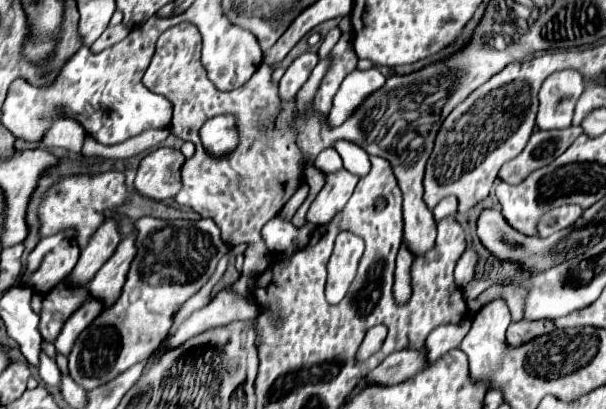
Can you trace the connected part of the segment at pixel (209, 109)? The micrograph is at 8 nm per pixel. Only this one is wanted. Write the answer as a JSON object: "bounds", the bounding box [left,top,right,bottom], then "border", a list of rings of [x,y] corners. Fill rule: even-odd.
{"bounds":[143,23,309,277],"border":[[[179,23],[159,37],[153,61],[143,77],[143,85],[147,85],[147,89],[167,97],[175,107],[169,131],[195,145],[195,155],[183,165],[183,189],[175,201],[183,207],[191,207],[201,217],[211,217],[229,247],[237,247],[241,243],[247,245],[243,253],[243,275],[247,277],[255,277],[267,269],[269,259],[265,257],[267,249],[261,229],[299,189],[299,175],[303,173],[303,155],[295,145],[295,119],[307,117],[309,111],[299,113],[295,99],[281,99],[277,89],[279,83],[273,81],[271,75],[273,67],[261,65],[243,87],[227,93],[215,89],[201,65],[199,31],[191,23]],[[223,113],[237,117],[241,145],[225,159],[211,159],[203,151],[199,129],[203,121]]]}

